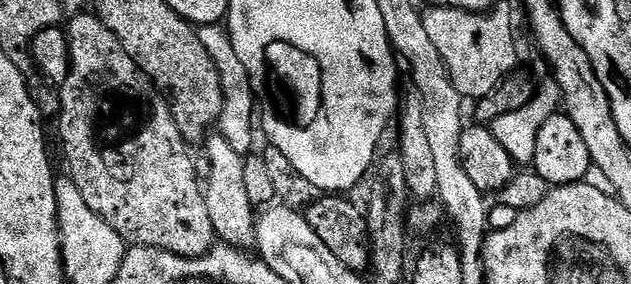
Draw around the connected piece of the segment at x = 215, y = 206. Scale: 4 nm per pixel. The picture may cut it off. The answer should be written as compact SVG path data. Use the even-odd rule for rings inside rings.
M213 135L208 138L209 145L209 186L204 186L207 208L211 213L216 236L226 245L249 251L257 244L258 214L247 195L247 186L243 179L245 157L236 153L235 148L223 136ZM213 137L213 138L212 138Z

